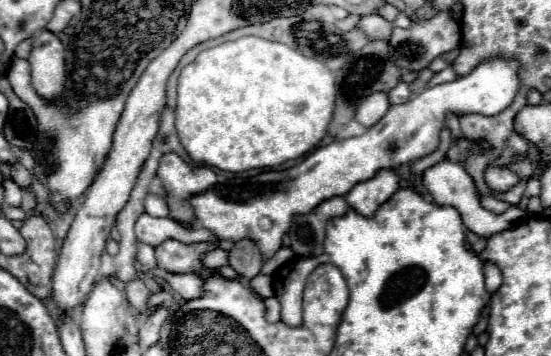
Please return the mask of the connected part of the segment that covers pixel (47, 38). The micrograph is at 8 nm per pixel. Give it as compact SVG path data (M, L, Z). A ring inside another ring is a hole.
M48 29L32 37L32 51L28 57L32 67L32 85L40 97L52 99L64 87L64 45Z

